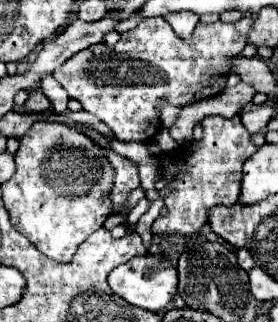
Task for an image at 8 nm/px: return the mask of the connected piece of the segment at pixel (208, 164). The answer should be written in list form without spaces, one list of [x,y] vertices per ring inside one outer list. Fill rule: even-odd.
[[[218,115],[206,117],[202,121],[204,135],[198,147],[178,149],[172,153],[164,153],[158,159],[160,177],[166,185],[172,185],[172,191],[164,197],[166,215],[160,215],[150,231],[152,235],[182,235],[190,237],[200,233],[200,229],[208,223],[208,211],[214,205],[232,207],[240,195],[240,173],[244,161],[258,151],[258,145],[252,143],[250,133],[244,129],[240,115],[232,119],[224,119]]]

